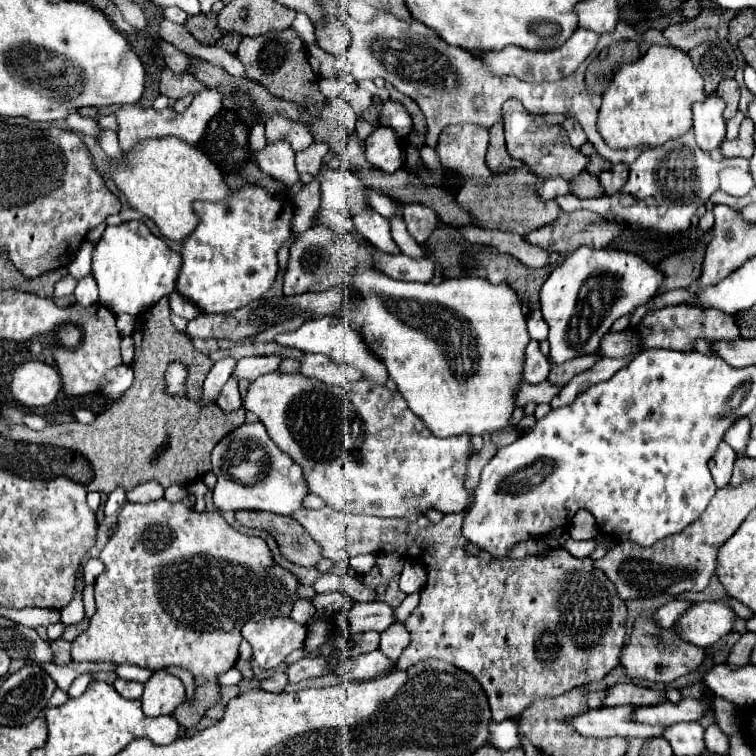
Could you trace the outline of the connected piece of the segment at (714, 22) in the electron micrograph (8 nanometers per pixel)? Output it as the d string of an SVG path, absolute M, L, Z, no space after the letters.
M706 8L692 20L668 26L664 30L664 36L668 38L668 42L672 46L688 52L688 50L692 50L692 46L698 46L700 42L708 42L712 38L726 38L728 24L736 14L738 12L734 12L734 10Z

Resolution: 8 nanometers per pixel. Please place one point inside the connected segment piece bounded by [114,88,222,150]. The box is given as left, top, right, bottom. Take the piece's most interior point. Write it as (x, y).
(135, 123)

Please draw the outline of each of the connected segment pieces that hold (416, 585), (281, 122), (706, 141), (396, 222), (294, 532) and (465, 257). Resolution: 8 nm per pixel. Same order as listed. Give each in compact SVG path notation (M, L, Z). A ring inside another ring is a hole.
M406 562L404 570L400 574L400 590L406 594L420 592L426 582L426 570L420 566L420 562Z
M272 114L266 122L266 138L268 140L288 140L290 146L298 152L314 142L312 126L300 120L290 120L282 114Z
M710 94L704 98L704 102L696 102L692 106L694 136L704 152L712 152L724 140L726 134L726 122L722 116L724 108L726 102L718 94Z
M396 212L394 216L390 216L388 222L390 222L390 228L392 228L392 238L394 238L394 242L398 244L398 248L400 248L404 254L408 254L408 256L412 256L412 258L424 256L422 248L420 248L420 246L414 242L414 238L408 234L406 222L404 222L404 218L402 218L398 212Z
M236 512L236 520L242 526L266 530L280 546L282 554L300 566L316 566L324 560L322 548L314 538L290 516L278 516L272 512Z
M438 222L438 226L434 228L434 234L428 238L428 244L432 246L432 252L436 256L436 260L442 264L442 274L446 278L452 276L478 276L478 278L486 278L492 284L500 284L506 282L510 284L522 298L522 306L524 310L540 310L540 300L538 300L538 292L542 288L542 284L546 282L548 274L554 270L554 266L546 266L546 268L528 268L524 266L520 260L516 260L510 254L500 254L496 248L492 246L484 246L484 244L470 244L466 242L458 230L452 230L450 226Z

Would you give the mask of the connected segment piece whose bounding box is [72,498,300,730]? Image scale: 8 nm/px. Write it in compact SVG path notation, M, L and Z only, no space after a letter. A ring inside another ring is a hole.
M164 498L148 502L148 504L126 504L118 516L118 526L112 534L112 538L108 540L108 544L104 546L100 560L104 562L104 572L98 576L96 580L96 612L90 618L90 626L88 630L84 630L74 642L72 642L72 658L76 662L110 662L114 666L120 664L134 664L140 668L148 668L148 670L162 670L162 668L182 668L188 670L194 678L196 690L194 690L194 698L192 700L184 700L180 706L176 706L174 710L174 718L180 724L180 728L184 730L192 730L196 728L196 724L204 718L206 710L210 710L212 706L220 704L220 684L218 684L218 676L222 676L226 670L230 670L236 660L238 660L238 646L242 642L242 626L246 622L260 622L264 618L270 616L290 616L290 610L294 606L294 602L298 600L298 578L278 566L272 558L272 552L268 550L268 544L262 538L256 536L246 536L236 532L222 516L220 512L194 512L190 506L186 506L184 502L168 502Z

